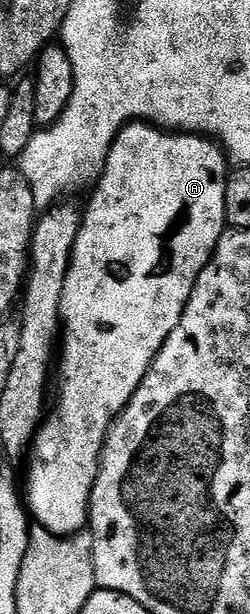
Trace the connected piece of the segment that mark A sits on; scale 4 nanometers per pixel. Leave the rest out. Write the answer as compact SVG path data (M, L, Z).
M143 120L129 122L123 126L120 135L114 140L107 160L104 161L104 170L100 173L94 189L92 199L88 202L88 211L82 214L80 231L76 243L72 248L72 259L62 288L60 304L60 321L62 323L62 337L58 342L58 364L60 360L60 383L56 386L56 407L51 407L50 413L44 418L42 425L30 445L28 462L28 498L26 506L31 517L44 529L56 535L73 535L81 533L89 525L88 505L92 499L92 485L100 471L100 453L104 450L104 442L108 438L108 429L113 421L130 404L134 392L147 376L152 362L164 346L164 341L174 332L174 328L182 320L182 312L194 292L194 284L198 276L206 268L220 243L220 237L226 233L226 184L230 173L230 159L223 149L213 139L199 134L183 132L169 132L153 126Z

